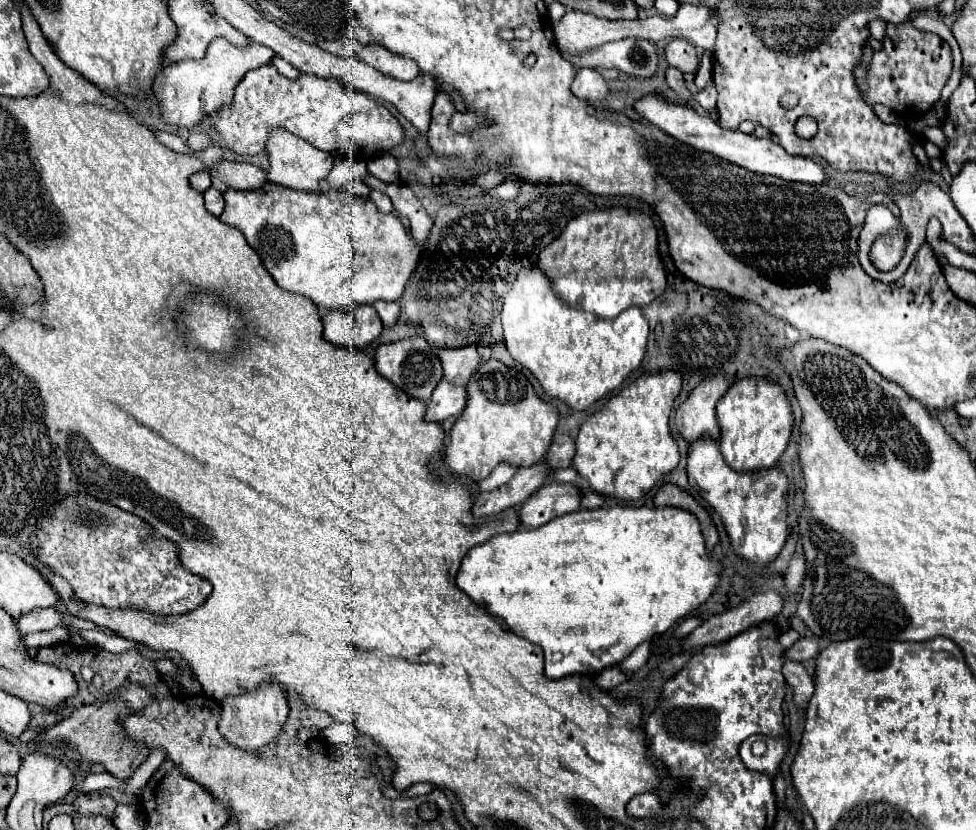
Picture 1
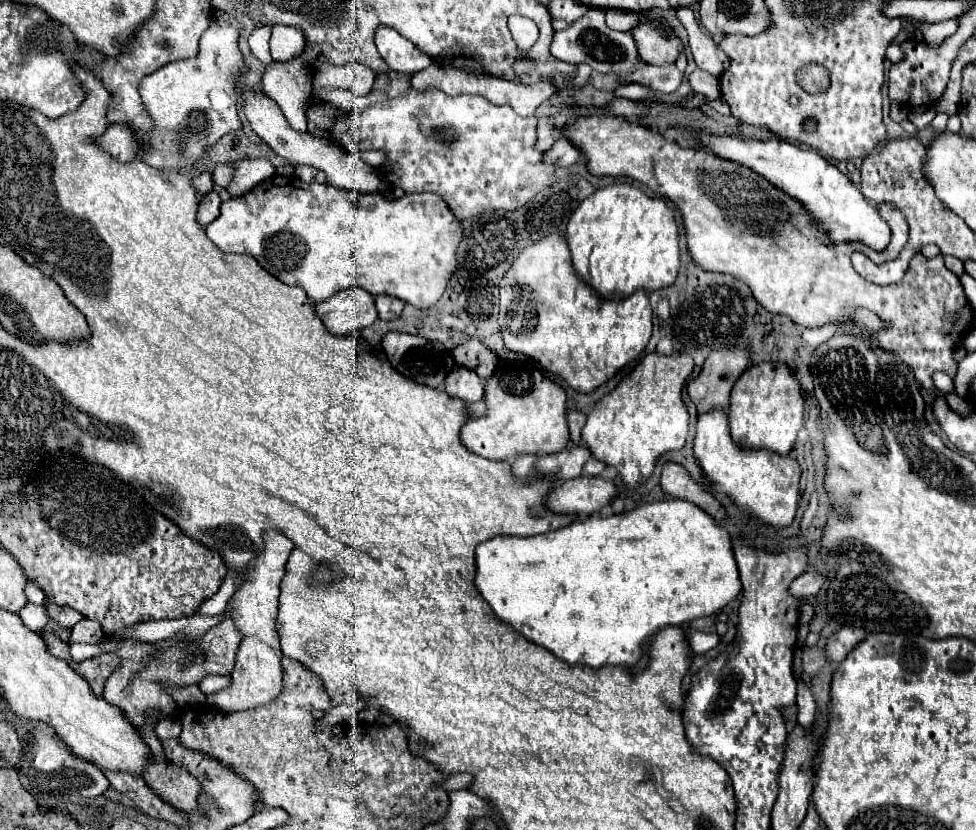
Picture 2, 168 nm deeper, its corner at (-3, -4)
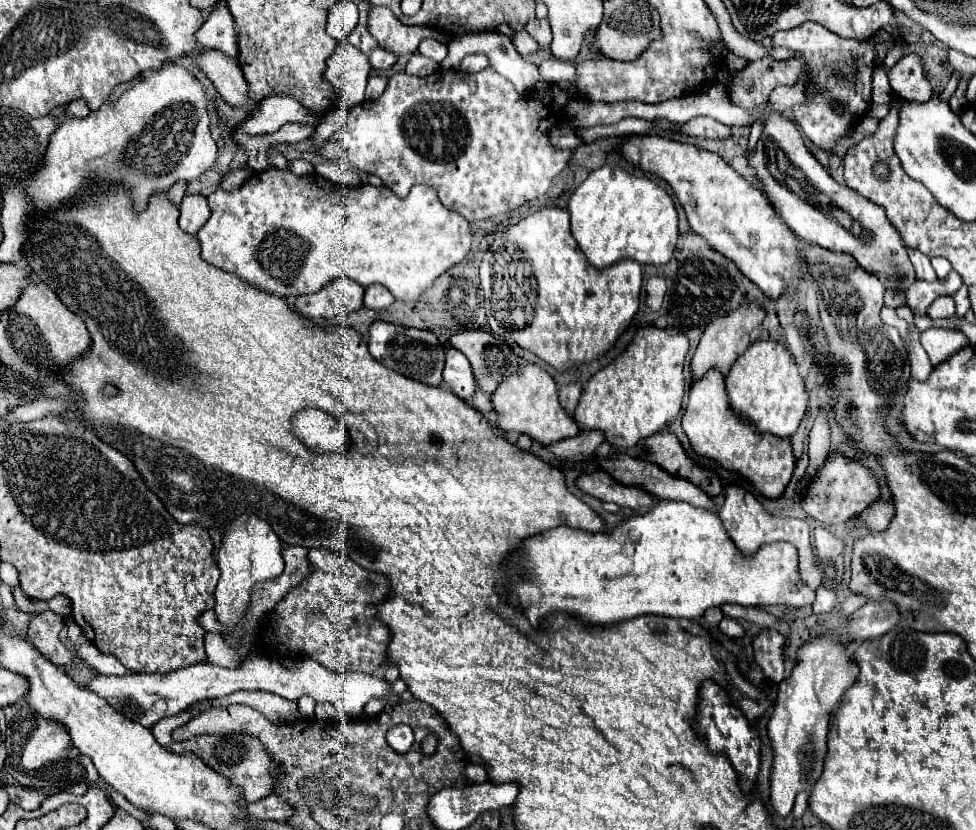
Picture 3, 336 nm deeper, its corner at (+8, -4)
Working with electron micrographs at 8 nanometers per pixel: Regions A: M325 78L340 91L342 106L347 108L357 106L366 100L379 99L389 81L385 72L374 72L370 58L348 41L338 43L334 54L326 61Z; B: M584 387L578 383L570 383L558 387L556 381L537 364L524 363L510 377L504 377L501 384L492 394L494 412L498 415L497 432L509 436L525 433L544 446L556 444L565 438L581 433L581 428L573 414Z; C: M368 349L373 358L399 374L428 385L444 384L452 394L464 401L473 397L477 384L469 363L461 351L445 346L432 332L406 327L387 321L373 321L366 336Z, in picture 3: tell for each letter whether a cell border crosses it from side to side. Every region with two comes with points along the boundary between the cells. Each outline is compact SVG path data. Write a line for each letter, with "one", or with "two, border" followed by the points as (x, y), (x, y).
A: two, border (373, 71), (367, 78), (363, 94), (365, 100)
B: two, border (558, 387), (558, 401), (571, 415)
C: two, border (447, 346), (441, 372), (443, 383)

